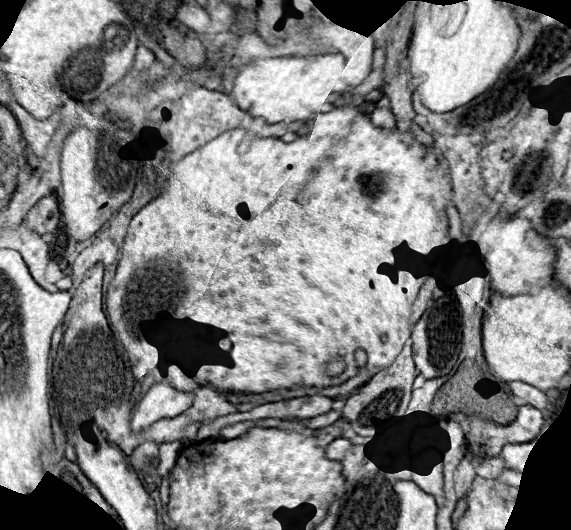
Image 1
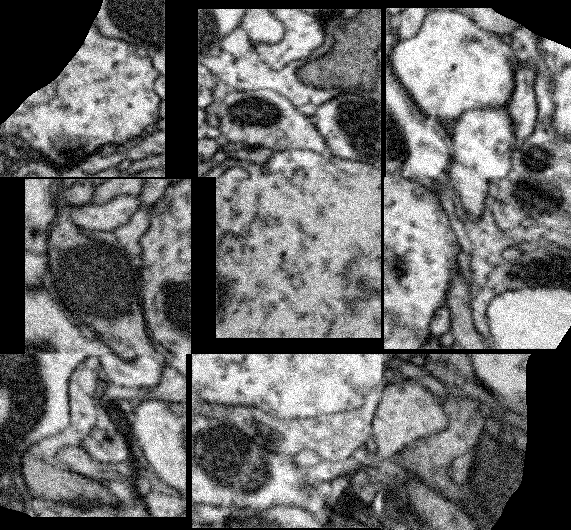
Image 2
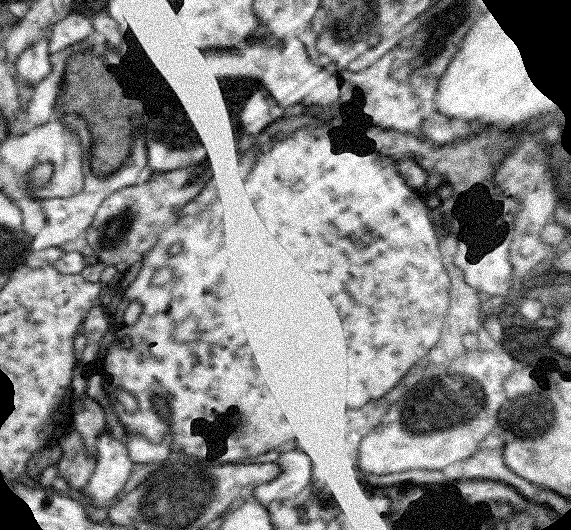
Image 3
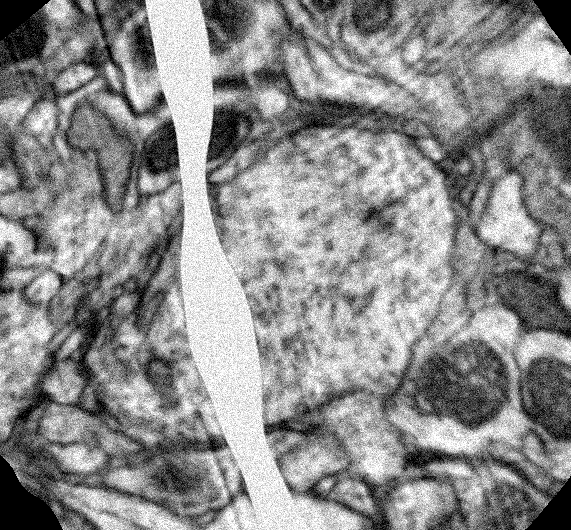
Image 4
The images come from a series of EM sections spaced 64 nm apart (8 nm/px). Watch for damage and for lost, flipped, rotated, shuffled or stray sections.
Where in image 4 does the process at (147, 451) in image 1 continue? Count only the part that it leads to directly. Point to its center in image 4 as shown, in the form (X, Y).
(67, 424)

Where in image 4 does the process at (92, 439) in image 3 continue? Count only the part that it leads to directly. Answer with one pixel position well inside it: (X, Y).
(63, 385)

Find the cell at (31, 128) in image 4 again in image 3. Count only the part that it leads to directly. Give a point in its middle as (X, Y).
(33, 65)

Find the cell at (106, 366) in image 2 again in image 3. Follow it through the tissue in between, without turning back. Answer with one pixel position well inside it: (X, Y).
(296, 467)

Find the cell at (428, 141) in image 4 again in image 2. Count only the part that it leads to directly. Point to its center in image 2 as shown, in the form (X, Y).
(441, 320)

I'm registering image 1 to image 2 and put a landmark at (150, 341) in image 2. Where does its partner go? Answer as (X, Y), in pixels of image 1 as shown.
(103, 298)

